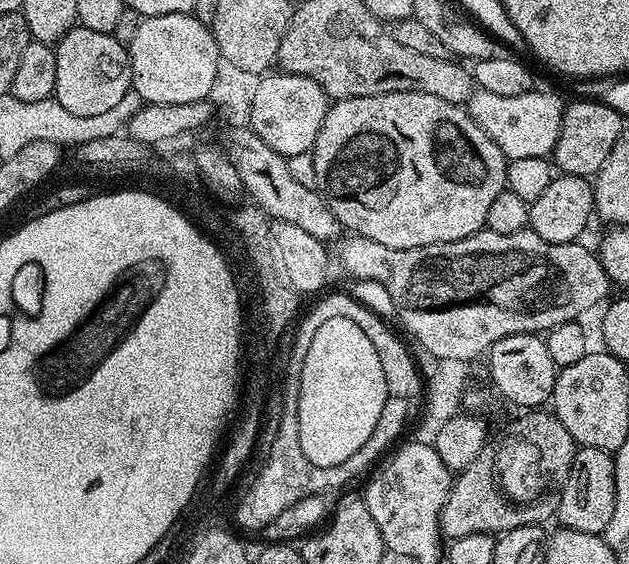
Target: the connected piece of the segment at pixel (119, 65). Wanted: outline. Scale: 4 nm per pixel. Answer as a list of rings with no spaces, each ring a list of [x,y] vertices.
[[[82,26],[70,28],[54,45],[57,58],[57,86],[53,99],[61,102],[72,114],[92,116],[113,110],[125,94],[132,91],[131,53],[128,45],[117,42],[114,34],[89,30]]]

